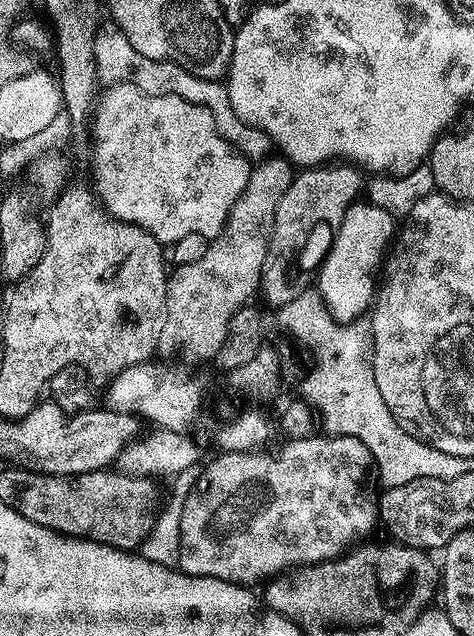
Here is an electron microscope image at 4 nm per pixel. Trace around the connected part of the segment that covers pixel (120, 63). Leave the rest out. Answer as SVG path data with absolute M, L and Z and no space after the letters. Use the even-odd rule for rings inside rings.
M113 30L113 32L104 31L97 35L94 42L94 58L96 59L96 77L101 85L111 86L114 84L133 84L138 86L138 90L149 92L155 96L170 94L178 98L186 98L186 102L201 104L203 108L212 110L213 108L224 108L240 128L247 128L249 125L234 112L234 106L230 106L227 87L220 80L207 80L200 78L198 74L190 74L182 66L178 66L169 60L155 60L146 58L146 54L138 54L134 46L124 37L123 32Z

